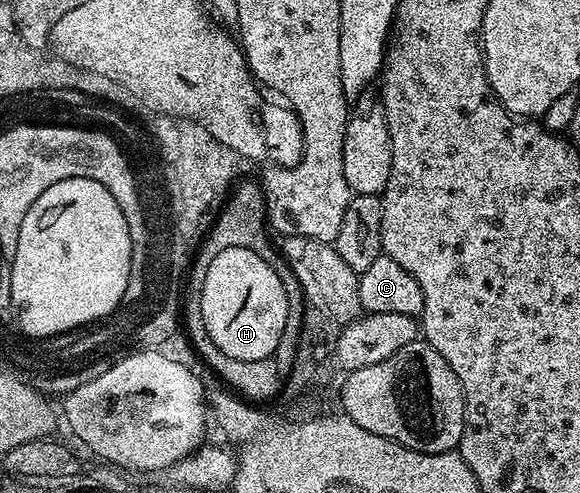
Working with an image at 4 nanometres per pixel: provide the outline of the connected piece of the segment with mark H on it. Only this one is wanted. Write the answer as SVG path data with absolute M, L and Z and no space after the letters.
M226 247L222 251L218 251L218 255L214 255L214 263L210 263L210 271L206 271L206 283L202 283L202 323L206 323L206 331L210 335L214 347L218 347L218 351L222 351L230 359L239 361L261 361L273 356L278 347L278 339L282 339L282 331L286 327L287 310L286 290L282 287L282 279L278 279L271 261L262 259L255 251L246 247Z

